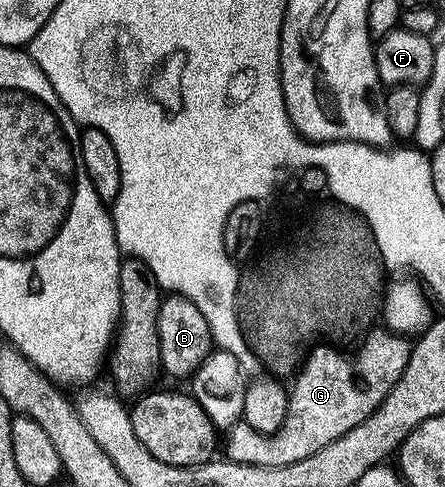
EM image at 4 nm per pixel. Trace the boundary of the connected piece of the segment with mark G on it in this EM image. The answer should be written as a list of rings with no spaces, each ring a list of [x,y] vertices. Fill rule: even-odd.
[[[373,328],[364,335],[359,346],[360,351],[352,359],[339,354],[335,345],[315,346],[291,383],[282,429],[276,434],[263,434],[254,432],[254,428],[243,420],[236,422],[226,431],[227,457],[233,462],[255,466],[294,464],[306,460],[306,456],[338,440],[338,436],[350,432],[350,428],[369,418],[402,376],[410,360],[412,342],[395,330]]]

